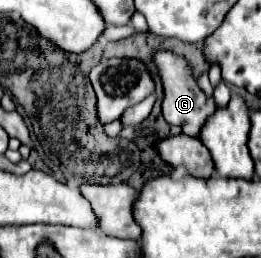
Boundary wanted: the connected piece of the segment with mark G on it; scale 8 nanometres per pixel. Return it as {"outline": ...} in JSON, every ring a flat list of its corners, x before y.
{"outline":[[158,48,152,54,152,62,154,62,156,70,158,70,158,76,160,76,162,88,164,88,164,100,162,100,164,120,170,126,180,126,184,134,196,136,196,132,200,130,200,124,204,124,204,120,216,110,214,98,206,96,200,90,198,80,196,80,194,72,192,72,192,66,188,64,188,60,184,56,174,54,170,50,164,50,164,48]]}

